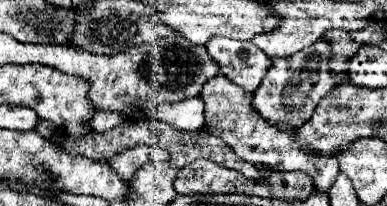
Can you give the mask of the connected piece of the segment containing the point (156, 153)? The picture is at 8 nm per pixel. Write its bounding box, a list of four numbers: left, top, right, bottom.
[109,146,171,182]

